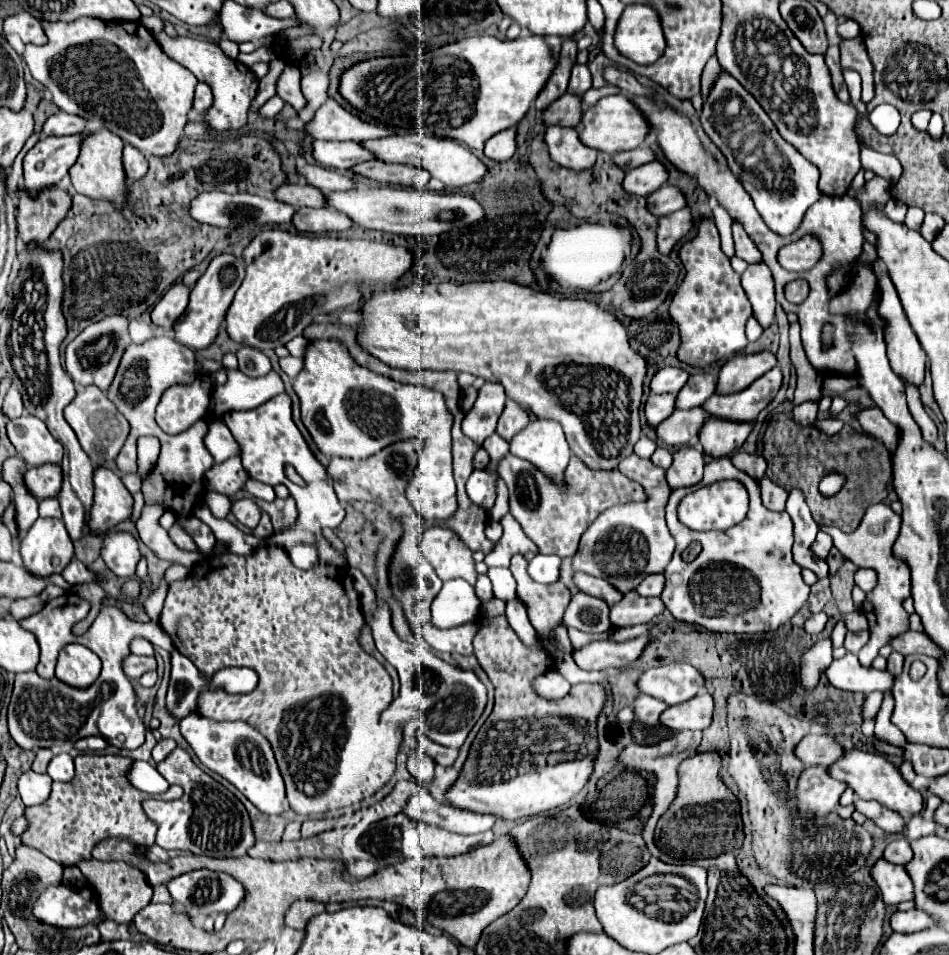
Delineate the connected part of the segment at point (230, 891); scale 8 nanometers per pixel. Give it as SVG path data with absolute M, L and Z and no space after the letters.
M208 869L190 871L190 873L184 873L176 879L172 879L168 883L168 891L170 891L170 895L176 903L184 905L184 913L190 919L194 919L198 915L208 917L208 915L218 915L218 913L230 913L230 911L236 909L236 905L246 895L244 887L234 877L230 877L226 873L214 873L214 871L208 871Z

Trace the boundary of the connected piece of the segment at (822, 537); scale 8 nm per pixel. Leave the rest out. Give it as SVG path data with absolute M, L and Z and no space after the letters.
M818 531L818 537L816 537L816 541L812 543L812 553L816 553L816 557L820 557L820 559L826 559L830 547L832 547L832 539L830 539L826 533Z

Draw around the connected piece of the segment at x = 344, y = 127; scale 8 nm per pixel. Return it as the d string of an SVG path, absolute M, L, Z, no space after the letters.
M328 99L316 111L316 115L302 125L300 131L314 139L326 139L326 141L364 141L390 135L386 127L362 121L360 117L340 107L334 99Z

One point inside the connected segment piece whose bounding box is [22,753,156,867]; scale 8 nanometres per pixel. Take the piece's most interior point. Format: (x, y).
(98, 803)

